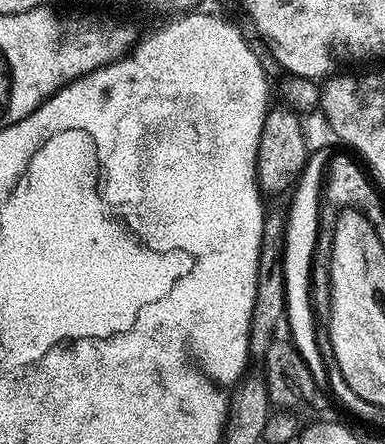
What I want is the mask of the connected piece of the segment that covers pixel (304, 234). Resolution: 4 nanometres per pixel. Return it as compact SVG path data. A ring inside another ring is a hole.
M314 149L308 163L297 179L289 205L287 222L287 236L284 244L284 286L286 325L291 332L290 339L296 349L303 356L304 362L311 370L312 379L319 388L326 387L331 378L331 372L325 368L326 359L320 352L320 339L317 336L317 321L311 302L311 270L314 250L319 232L319 217L323 213L324 179L329 161L333 155L332 149ZM294 193L294 194L293 194Z

